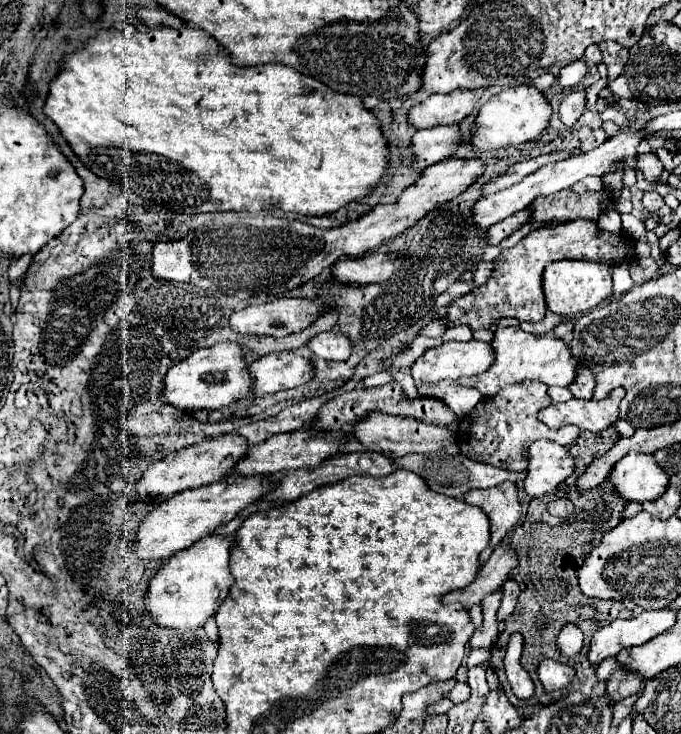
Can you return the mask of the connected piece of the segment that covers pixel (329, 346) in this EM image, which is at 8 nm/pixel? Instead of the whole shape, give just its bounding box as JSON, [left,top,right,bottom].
[307,331,351,361]

